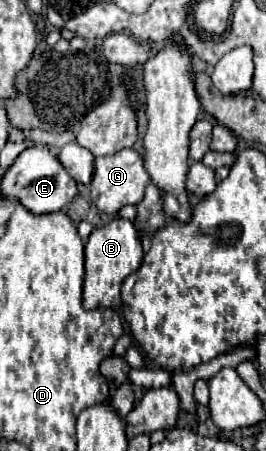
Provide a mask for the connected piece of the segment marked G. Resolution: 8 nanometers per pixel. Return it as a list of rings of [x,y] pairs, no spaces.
[[[124,148],[112,156],[94,160],[94,174],[90,182],[90,196],[100,212],[116,214],[126,204],[138,204],[144,198],[144,188],[150,184],[150,176],[144,170],[144,160],[134,148]]]

